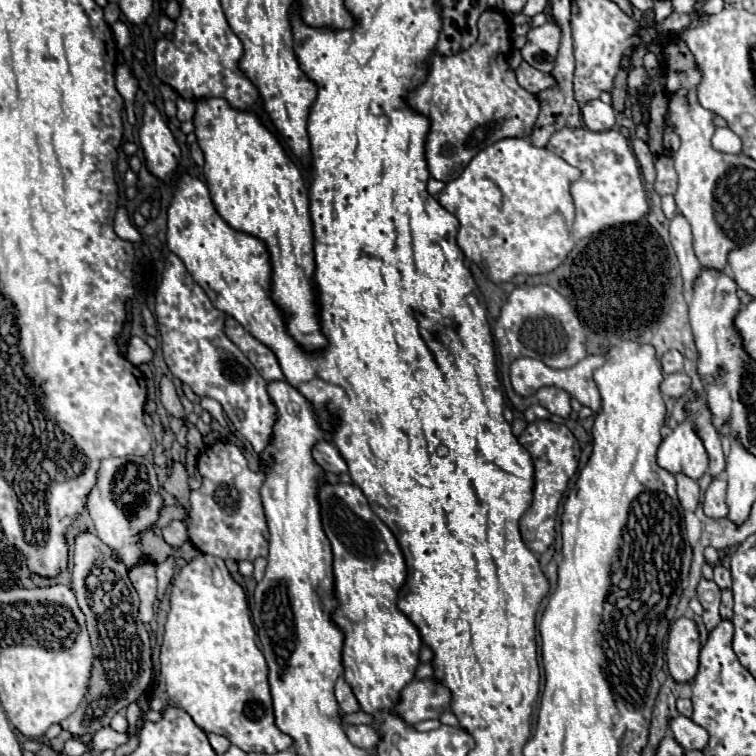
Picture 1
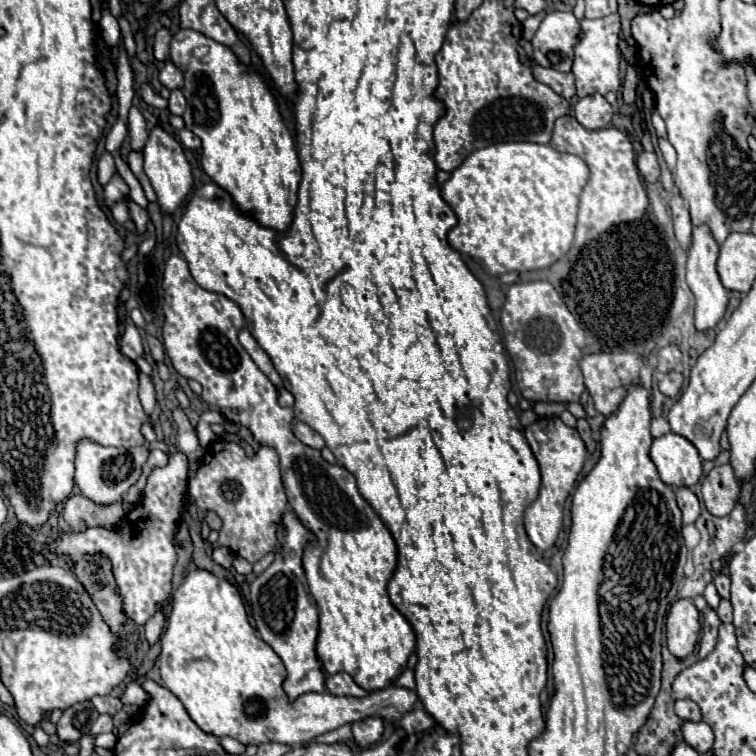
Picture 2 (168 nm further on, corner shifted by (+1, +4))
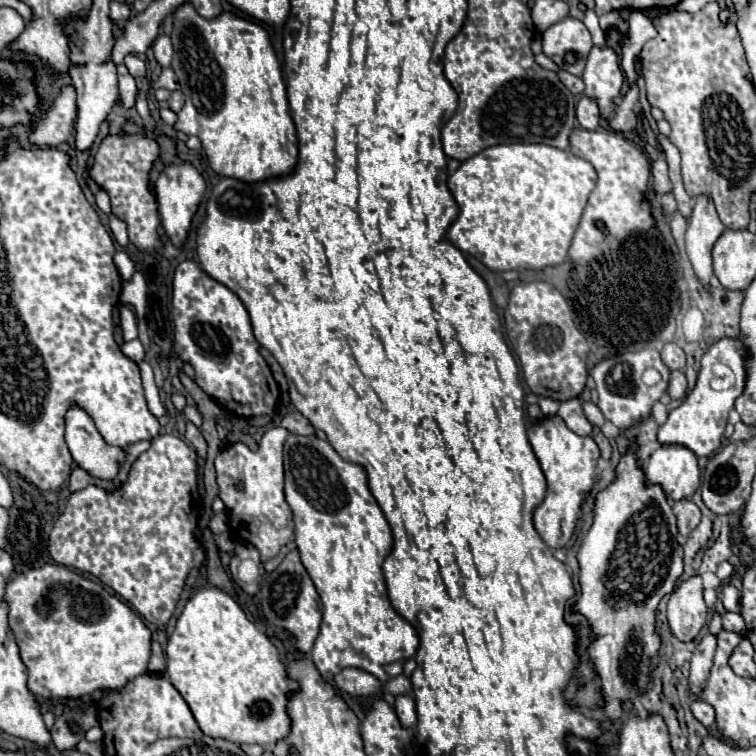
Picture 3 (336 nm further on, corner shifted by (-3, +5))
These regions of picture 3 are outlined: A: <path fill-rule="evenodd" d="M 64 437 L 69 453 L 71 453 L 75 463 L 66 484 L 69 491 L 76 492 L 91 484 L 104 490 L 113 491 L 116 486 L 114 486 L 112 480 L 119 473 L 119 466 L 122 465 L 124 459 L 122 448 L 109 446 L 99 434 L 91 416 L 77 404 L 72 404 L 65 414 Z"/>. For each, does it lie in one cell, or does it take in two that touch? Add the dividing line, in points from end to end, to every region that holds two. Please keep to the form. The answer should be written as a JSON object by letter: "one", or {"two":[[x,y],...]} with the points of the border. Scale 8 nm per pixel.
{"A":{"two":[[75,464],[80,465],[93,476],[111,480]]}}

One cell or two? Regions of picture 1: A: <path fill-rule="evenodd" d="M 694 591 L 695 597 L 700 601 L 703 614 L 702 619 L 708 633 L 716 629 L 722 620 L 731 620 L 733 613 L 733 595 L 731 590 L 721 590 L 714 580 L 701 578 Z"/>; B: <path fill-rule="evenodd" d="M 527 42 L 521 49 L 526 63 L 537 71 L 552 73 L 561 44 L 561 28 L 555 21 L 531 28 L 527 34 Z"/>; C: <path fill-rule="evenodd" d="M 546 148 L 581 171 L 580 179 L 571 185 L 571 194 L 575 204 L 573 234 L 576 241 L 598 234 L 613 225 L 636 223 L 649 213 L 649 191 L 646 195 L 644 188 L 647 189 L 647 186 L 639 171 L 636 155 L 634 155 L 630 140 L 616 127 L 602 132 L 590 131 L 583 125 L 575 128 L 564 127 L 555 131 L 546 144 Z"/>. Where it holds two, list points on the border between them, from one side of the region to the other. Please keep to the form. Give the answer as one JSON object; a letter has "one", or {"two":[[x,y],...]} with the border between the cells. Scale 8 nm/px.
{"A":{"two":[[721,590],[718,612],[723,619]]},"B":"one","C":"one"}

